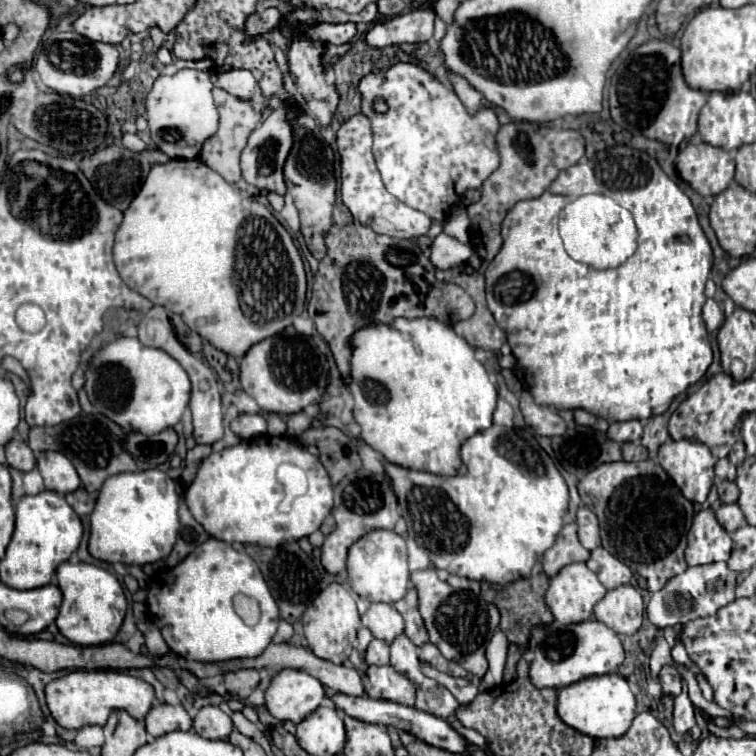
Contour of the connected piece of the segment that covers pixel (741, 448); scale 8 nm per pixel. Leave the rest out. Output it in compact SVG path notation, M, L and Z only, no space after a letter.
M738 441L734 444L732 451L730 452L728 458L736 466L742 464L745 460L746 452L745 445L742 441Z

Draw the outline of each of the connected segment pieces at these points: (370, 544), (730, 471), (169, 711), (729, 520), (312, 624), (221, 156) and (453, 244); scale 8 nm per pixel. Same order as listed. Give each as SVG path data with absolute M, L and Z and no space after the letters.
M371 530L361 536L347 556L347 582L353 592L369 602L397 602L407 592L409 568L407 568L407 548L403 536L393 530Z
M721 458L715 464L715 474L725 480L735 480L735 466L727 458Z
M155 704L145 716L145 728L151 736L163 736L173 730L189 730L193 720L185 712L185 708L171 704Z
M721 504L719 508L717 508L717 520L719 520L719 524L731 534L731 532L735 532L739 526L743 526L743 522L745 522L745 516L743 516L743 512L741 512L741 508L737 506L737 504Z
M329 584L309 604L309 608L305 610L301 620L303 620L303 634L307 638L309 650L315 656L323 658L323 660L329 660L333 664L345 664L345 660L349 658L349 652L355 644L357 628L361 626L357 606L355 606L355 600L349 594L349 590L341 584Z
M215 88L213 96L215 96L217 112L219 112L219 130L203 144L199 160L203 164L207 164L209 168L213 168L217 174L221 174L227 182L233 184L233 182L239 180L239 154L245 148L249 134L261 122L261 114L253 110L253 102L243 102L243 100L227 94L221 88Z
M441 232L431 244L431 262L439 270L447 270L447 268L463 264L469 260L471 254L473 254L473 250L467 244L461 244L459 240L451 238L445 232Z

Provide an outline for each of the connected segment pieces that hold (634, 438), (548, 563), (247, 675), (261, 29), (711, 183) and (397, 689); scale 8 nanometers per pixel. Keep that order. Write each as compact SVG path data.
M627 420L627 422L613 422L607 430L607 436L619 444L623 442L639 442L643 434L643 426L639 420Z
M567 524L557 536L557 542L543 554L543 570L547 576L555 576L565 564L585 562L589 550L585 550L577 538L577 524Z
M249 668L249 670L237 670L237 672L227 672L223 676L225 688L233 698L247 698L259 684L259 672Z
M267 8L265 12L255 12L253 16L249 16L249 24L245 28L245 32L249 32L249 36L255 34L265 34L269 30L273 30L275 26L281 24L281 14L277 8Z
M687 142L679 150L677 170L695 192L701 196L715 196L733 182L735 162L723 148L705 142Z
M369 666L363 676L365 692L371 698L391 700L403 706L415 704L415 686L413 682L399 674L393 666Z

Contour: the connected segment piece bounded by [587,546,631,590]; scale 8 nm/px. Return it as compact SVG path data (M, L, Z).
M595 548L591 552L591 558L587 560L587 566L589 570L597 572L601 584L607 588L607 590L613 590L617 586L623 586L623 584L629 584L631 580L631 570L619 562L617 558L613 558L605 548Z

